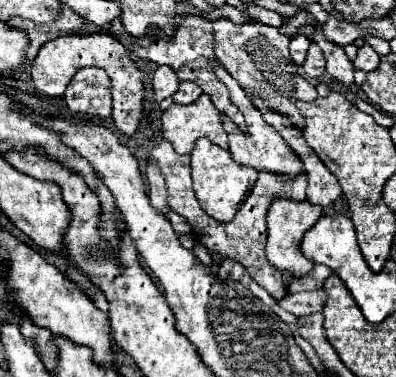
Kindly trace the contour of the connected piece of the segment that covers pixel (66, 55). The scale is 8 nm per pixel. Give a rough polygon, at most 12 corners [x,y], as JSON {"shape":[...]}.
{"shape":[[119,19],[109,33],[45,43],[33,83],[61,97],[83,67],[111,79],[113,123],[133,135],[143,115],[143,77]]}

